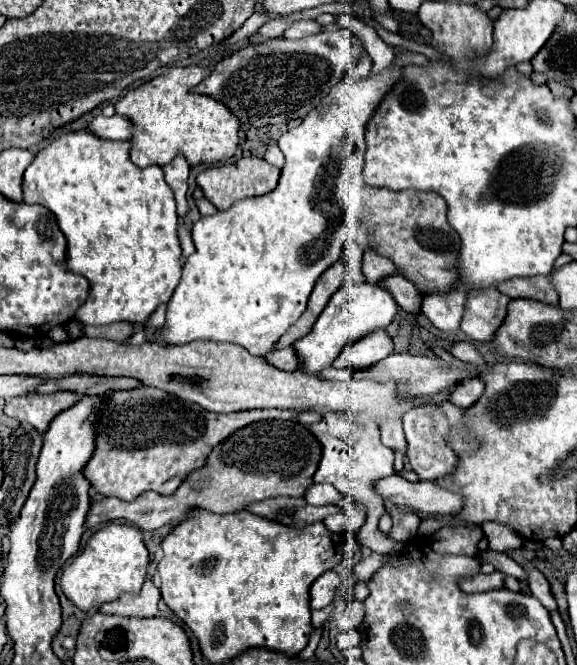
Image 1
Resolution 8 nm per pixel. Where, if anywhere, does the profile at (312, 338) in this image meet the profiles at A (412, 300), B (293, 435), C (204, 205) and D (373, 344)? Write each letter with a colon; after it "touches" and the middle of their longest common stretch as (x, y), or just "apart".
A: touches (388, 293)
B: apart
C: apart
D: touches (355, 341)

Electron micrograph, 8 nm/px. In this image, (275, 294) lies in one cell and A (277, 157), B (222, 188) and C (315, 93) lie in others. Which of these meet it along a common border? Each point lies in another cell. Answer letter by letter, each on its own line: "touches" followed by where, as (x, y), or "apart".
A: touches (284, 156)
B: touches (254, 196)
C: touches (325, 97)

